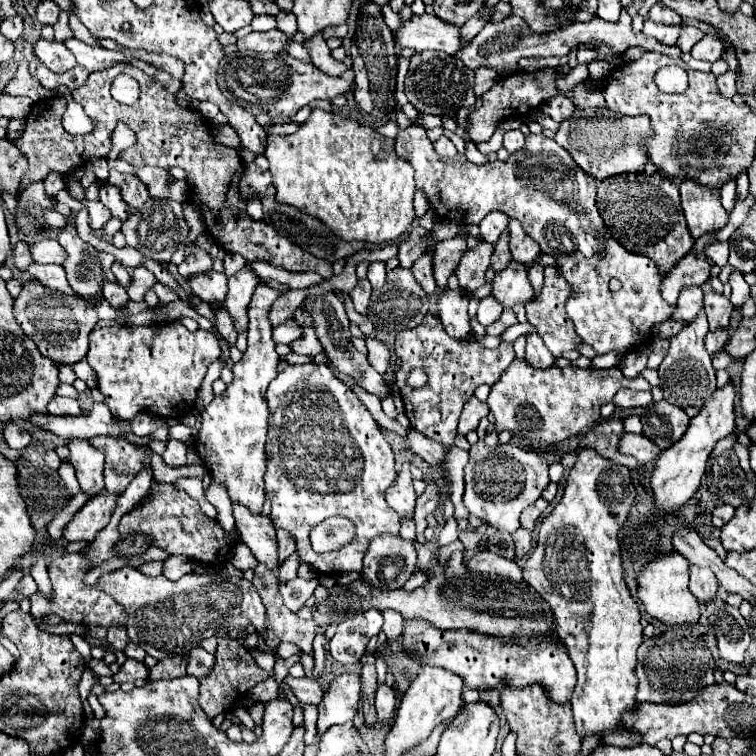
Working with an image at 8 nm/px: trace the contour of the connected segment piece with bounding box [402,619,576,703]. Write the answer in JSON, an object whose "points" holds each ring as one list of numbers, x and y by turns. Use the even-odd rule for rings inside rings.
{"points":[[416,619,404,621,402,647,420,663,444,667,460,675,468,689,492,689,502,683,512,687,538,683,552,701,566,703,576,685,576,669,572,669,572,659,558,637,550,637,550,641,508,641,508,637,484,637,484,633,468,633,466,629,442,631]]}

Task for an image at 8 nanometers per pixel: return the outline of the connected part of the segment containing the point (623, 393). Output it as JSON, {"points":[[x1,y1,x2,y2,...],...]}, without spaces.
{"points":[[620,389,614,397,614,403,622,409,638,409,638,407,646,407,652,403,652,393,650,391,630,391,630,389]]}

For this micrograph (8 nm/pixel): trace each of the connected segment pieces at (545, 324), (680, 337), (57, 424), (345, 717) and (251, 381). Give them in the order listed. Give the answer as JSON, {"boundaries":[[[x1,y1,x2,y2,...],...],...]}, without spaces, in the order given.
{"boundaries":[[[544,267,544,287,538,299,528,301,526,303,526,317,528,321,538,329,538,335,542,337,544,345,550,349,550,353,554,357,560,357,564,351,570,351,576,347,576,343,580,341,572,321,566,315,566,299,570,297,570,285,566,283,566,279,558,273,556,267]],[[704,311,688,325,684,327,678,335,674,335,670,339,670,349,668,355,664,357,662,365,658,367,660,373,660,387,664,391,664,399,672,405,678,407,700,407,704,405,704,401,712,395,712,391,716,389,716,375,714,375,714,367,712,367,712,359,708,355,708,351,704,349,704,337,708,333,708,321]],[[94,403,88,415,50,415,50,413,32,413,30,423,40,431,48,431,62,439,90,439,98,435,118,437,122,431,132,431,128,423,114,423,112,413,106,403]],[[344,673,334,679,330,689,324,695,324,701,318,705,318,735,326,733,336,723,352,721,358,711,360,701,360,675]],[[256,285,252,295,248,315,248,349,238,361,234,371,234,381,222,395,216,395,212,403,202,411,202,429,198,433,200,457,214,479,212,483,224,483,228,495,234,503,244,505,250,513,262,513,264,505,264,469,266,469,266,431,268,431,268,409,266,409,266,387,278,375,278,353,274,351,272,325,268,313,272,303,280,297,280,291,270,289,268,285]]]}

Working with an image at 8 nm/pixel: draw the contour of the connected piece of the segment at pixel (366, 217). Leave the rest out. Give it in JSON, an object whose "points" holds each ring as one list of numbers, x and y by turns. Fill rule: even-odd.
{"points":[[314,109,306,123,292,135,270,135,266,145,266,159,270,163,270,173,274,175,276,201,282,205,292,205,302,213,310,213,320,219,336,237,344,241,364,241,364,243,390,243,398,241,414,223,414,169,408,161,400,159,390,147,392,141,378,135,370,127,362,127,352,117,340,113,326,113]]}

